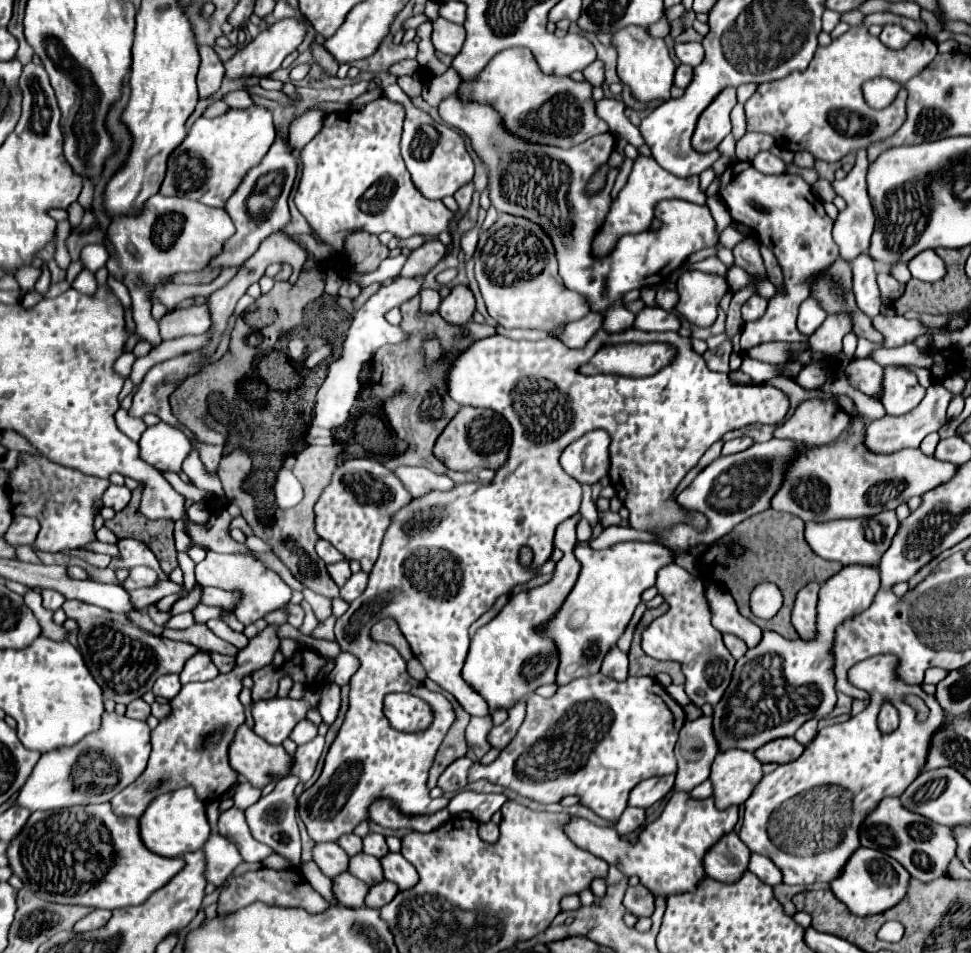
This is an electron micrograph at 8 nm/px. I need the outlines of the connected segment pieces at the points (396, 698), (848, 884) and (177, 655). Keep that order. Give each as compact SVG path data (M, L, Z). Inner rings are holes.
M388 694L384 714L398 732L422 732L434 720L432 706L414 694Z
M858 848L844 864L840 876L830 882L830 888L834 896L840 902L844 902L852 914L870 916L898 904L898 900L902 900L902 896L906 894L908 880L910 880L910 874L894 858L882 854L880 850Z
M68 600L64 604L64 612L80 626L78 648L90 674L102 688L104 698L110 698L116 704L130 704L132 700L140 698L152 690L156 678L164 674L180 674L186 660L198 650L192 644L154 636L120 614L106 612L80 600Z

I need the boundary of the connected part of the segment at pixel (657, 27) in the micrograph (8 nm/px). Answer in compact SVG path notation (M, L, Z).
M662 16L658 22L654 22L652 26L648 26L648 30L650 30L650 36L654 36L654 38L664 38L664 36L668 36L668 34L670 34L668 18Z

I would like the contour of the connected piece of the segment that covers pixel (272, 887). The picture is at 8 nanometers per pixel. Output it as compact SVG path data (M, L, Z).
M258 868L254 872L246 872L238 878L232 878L228 888L222 890L220 898L218 898L218 914L228 914L228 912L236 912L240 910L242 906L248 906L252 902L258 902L262 900L264 904L270 904L270 906L298 906L298 908L306 908L308 912L324 912L330 902L320 896L318 892L314 892L314 888L310 888L308 880L294 868L288 868L288 870L274 870L274 868Z

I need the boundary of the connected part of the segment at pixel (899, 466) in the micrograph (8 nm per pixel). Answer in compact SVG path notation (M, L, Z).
M858 412L850 414L852 424L844 436L830 444L802 448L786 468L786 480L770 500L772 510L790 512L802 520L838 520L838 518L870 518L882 510L894 510L912 496L922 496L930 488L950 480L954 476L954 464L936 460L934 456L922 454L920 448L902 448L892 454L874 454L864 446L864 420Z

